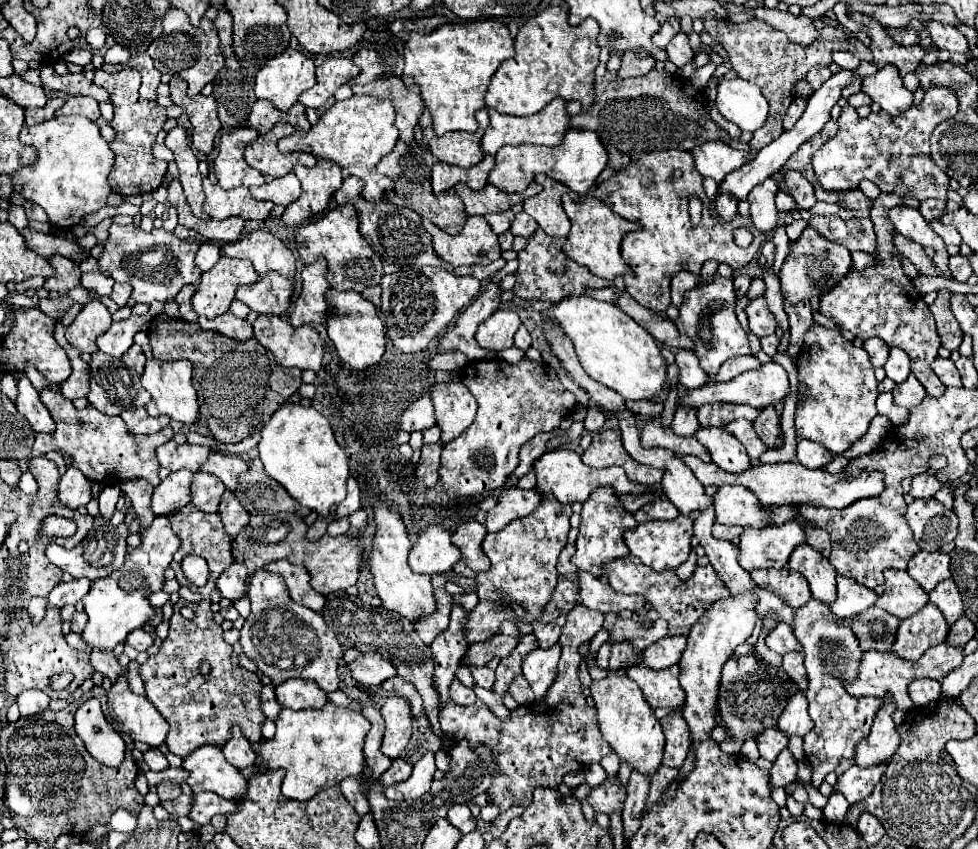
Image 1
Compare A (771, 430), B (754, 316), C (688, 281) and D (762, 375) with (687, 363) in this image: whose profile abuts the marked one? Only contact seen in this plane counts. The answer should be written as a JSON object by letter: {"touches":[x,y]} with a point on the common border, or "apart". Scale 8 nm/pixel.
{"A":"apart","B":"apart","C":"apart","D":{"touches":[699,387]}}

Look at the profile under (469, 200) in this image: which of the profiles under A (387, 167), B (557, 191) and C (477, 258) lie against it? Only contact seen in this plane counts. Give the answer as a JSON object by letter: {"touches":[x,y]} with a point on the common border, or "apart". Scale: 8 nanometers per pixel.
{"A":{"touches":[461,200]},"B":{"touches":[538,192]},"C":{"touches":[475,215]}}

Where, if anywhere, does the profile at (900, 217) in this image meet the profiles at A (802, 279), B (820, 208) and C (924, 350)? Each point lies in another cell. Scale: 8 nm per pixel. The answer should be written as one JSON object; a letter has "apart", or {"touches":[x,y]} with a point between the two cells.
{"A":"apart","B":"apart","C":{"touches":[890,218]}}

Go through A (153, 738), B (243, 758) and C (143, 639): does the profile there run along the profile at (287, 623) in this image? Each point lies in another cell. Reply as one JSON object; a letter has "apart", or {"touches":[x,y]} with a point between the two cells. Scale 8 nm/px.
{"A":"apart","B":"apart","C":"apart"}

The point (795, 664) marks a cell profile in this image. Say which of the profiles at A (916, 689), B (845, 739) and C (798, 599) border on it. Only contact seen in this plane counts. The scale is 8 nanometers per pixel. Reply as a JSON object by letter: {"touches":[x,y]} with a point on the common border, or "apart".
{"A":"apart","B":{"touches":[805,670]},"C":"apart"}

